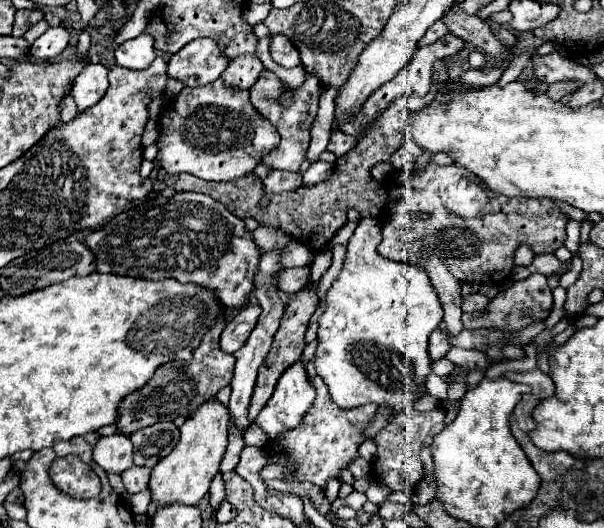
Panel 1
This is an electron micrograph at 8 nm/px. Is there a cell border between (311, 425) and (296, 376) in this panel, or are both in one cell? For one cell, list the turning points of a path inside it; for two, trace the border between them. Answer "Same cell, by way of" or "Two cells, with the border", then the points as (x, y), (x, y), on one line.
Two cells, with the border (271, 447), (288, 430), (297, 428), (308, 413), (308, 410), (312, 407), (316, 391), (311, 381)

